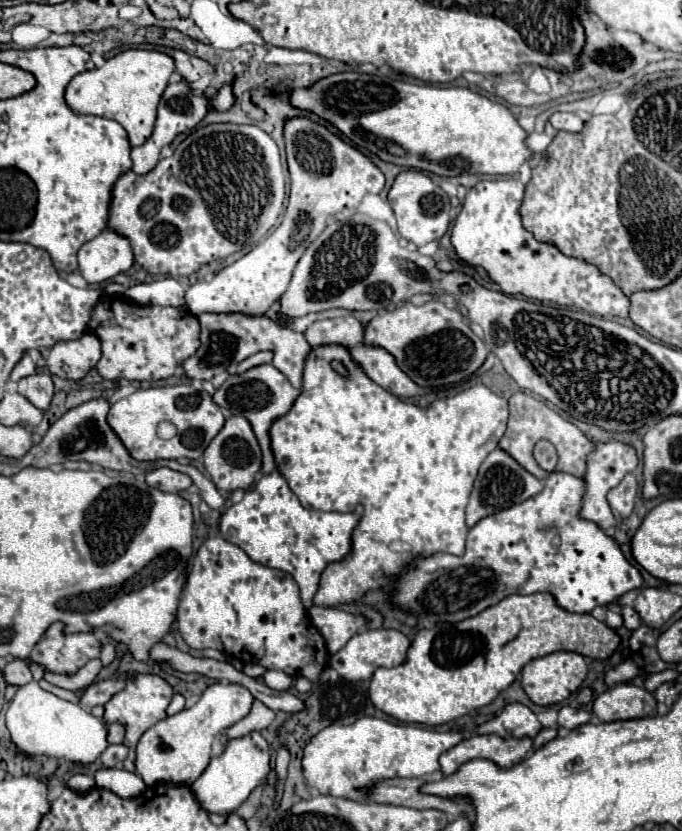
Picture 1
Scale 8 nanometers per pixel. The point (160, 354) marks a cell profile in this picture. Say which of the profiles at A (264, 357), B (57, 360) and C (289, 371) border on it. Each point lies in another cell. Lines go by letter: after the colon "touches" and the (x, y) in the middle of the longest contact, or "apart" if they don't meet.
A: apart
B: touches (99, 343)
C: touches (200, 343)

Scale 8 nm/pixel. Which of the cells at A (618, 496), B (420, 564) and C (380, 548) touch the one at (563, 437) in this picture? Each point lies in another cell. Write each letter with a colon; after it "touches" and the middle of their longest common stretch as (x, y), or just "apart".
A: apart
B: touches (568, 473)
C: touches (506, 423)

